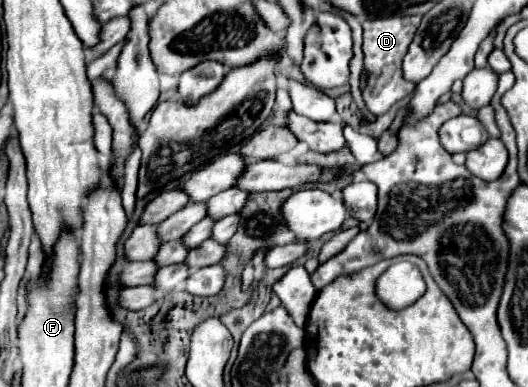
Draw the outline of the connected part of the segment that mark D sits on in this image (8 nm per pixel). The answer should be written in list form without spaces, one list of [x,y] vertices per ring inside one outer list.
[[[392,16],[392,18],[374,18],[364,20],[364,72],[366,86],[362,88],[362,98],[366,102],[366,110],[374,116],[390,110],[398,100],[406,98],[414,92],[416,84],[408,82],[402,74],[402,60],[408,52],[408,46],[420,26],[420,16]]]

